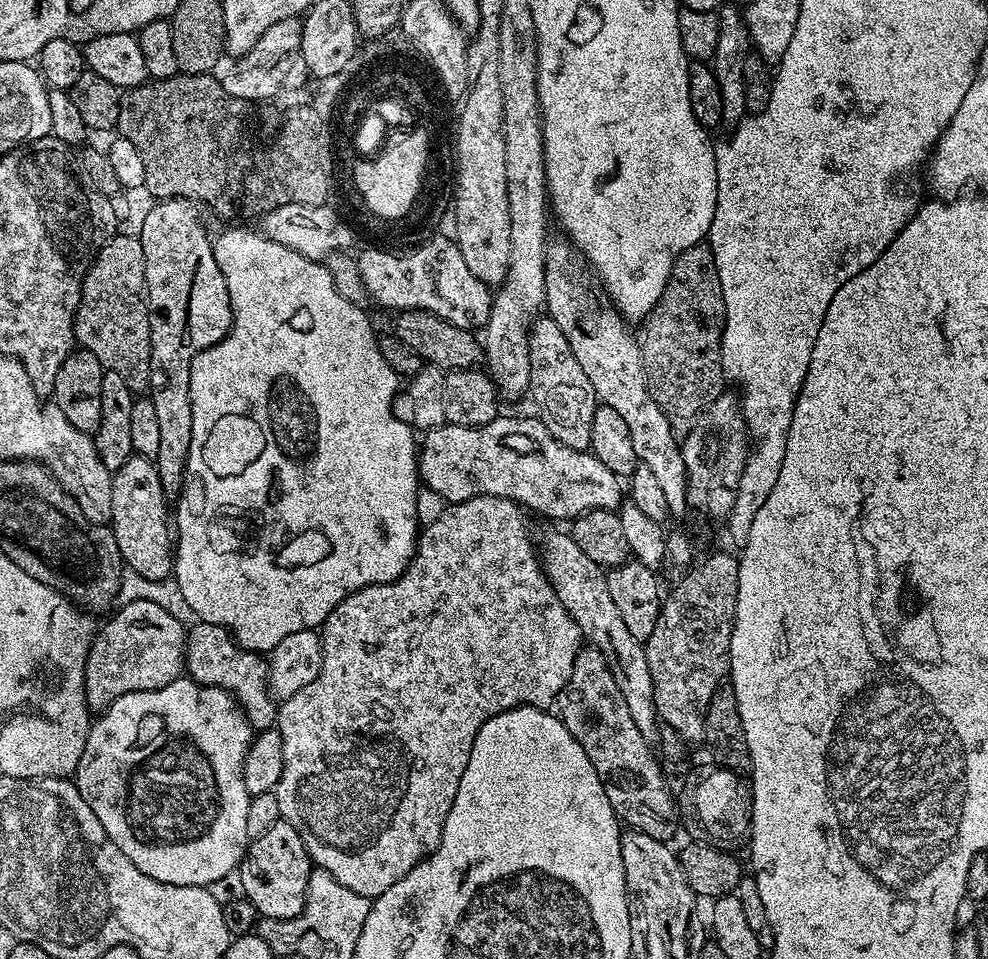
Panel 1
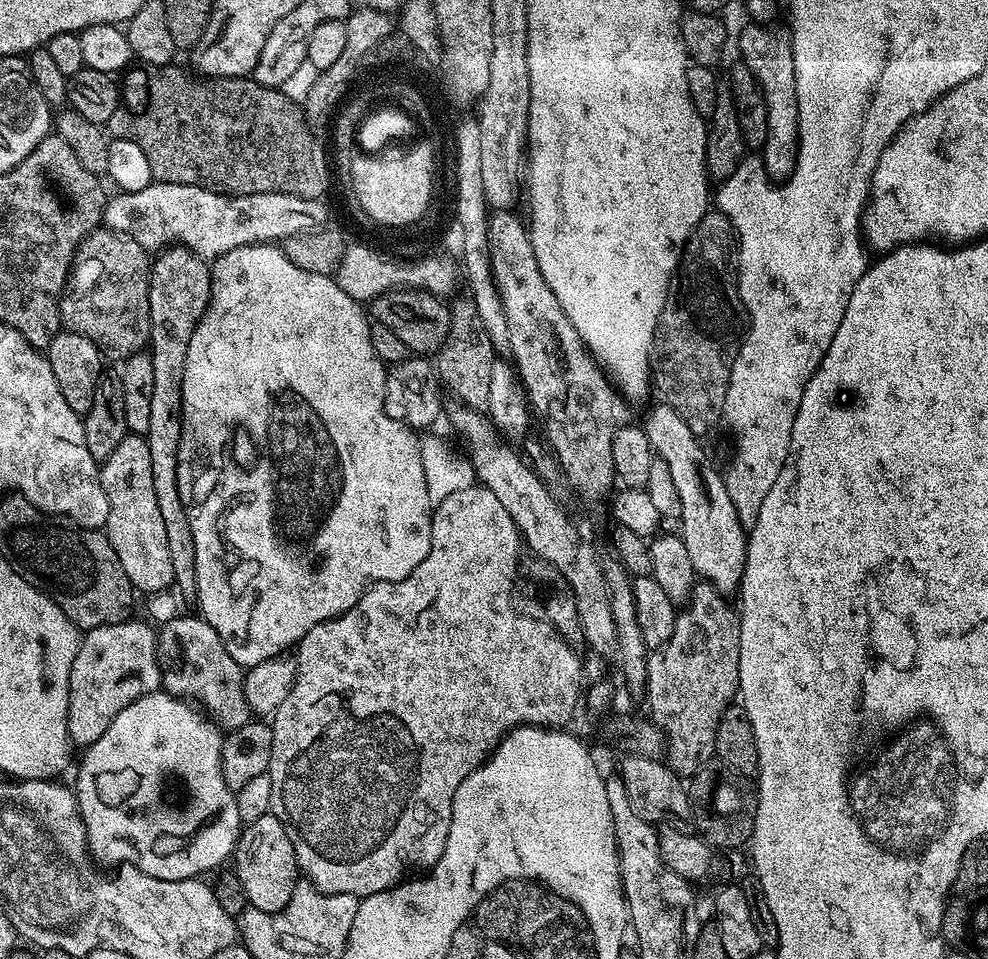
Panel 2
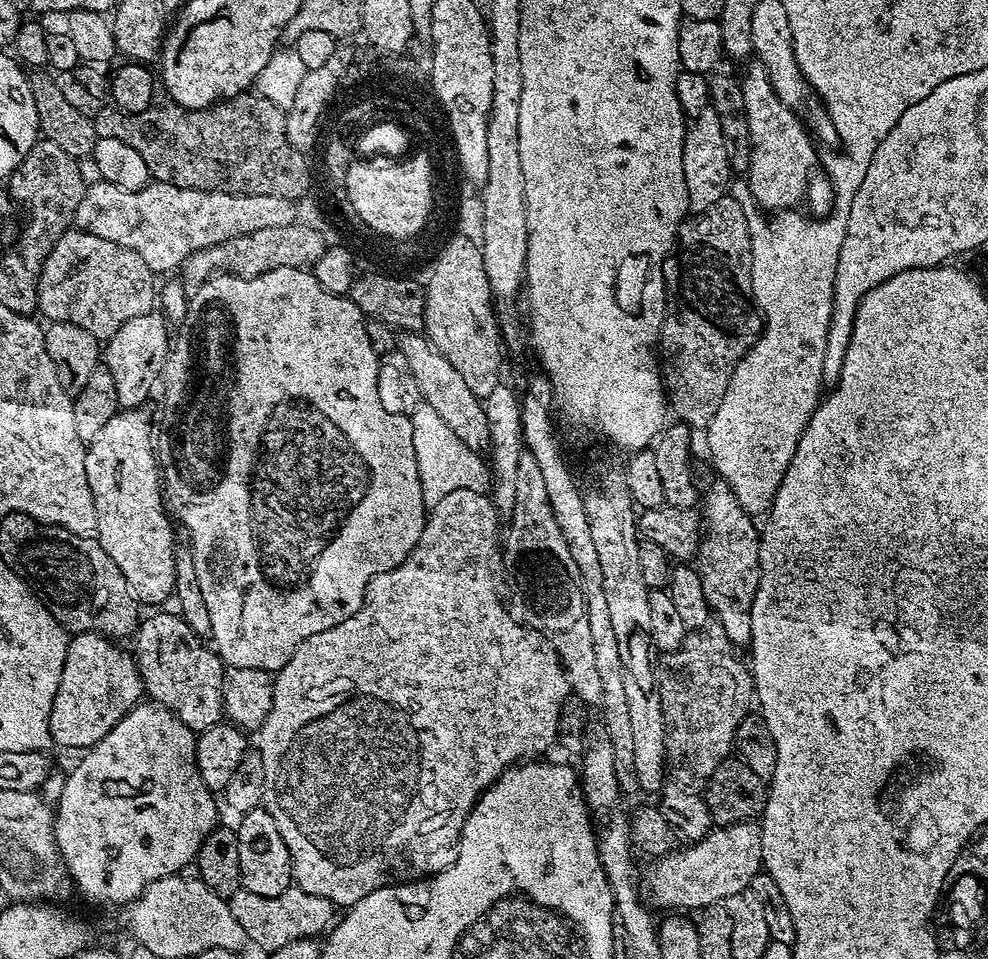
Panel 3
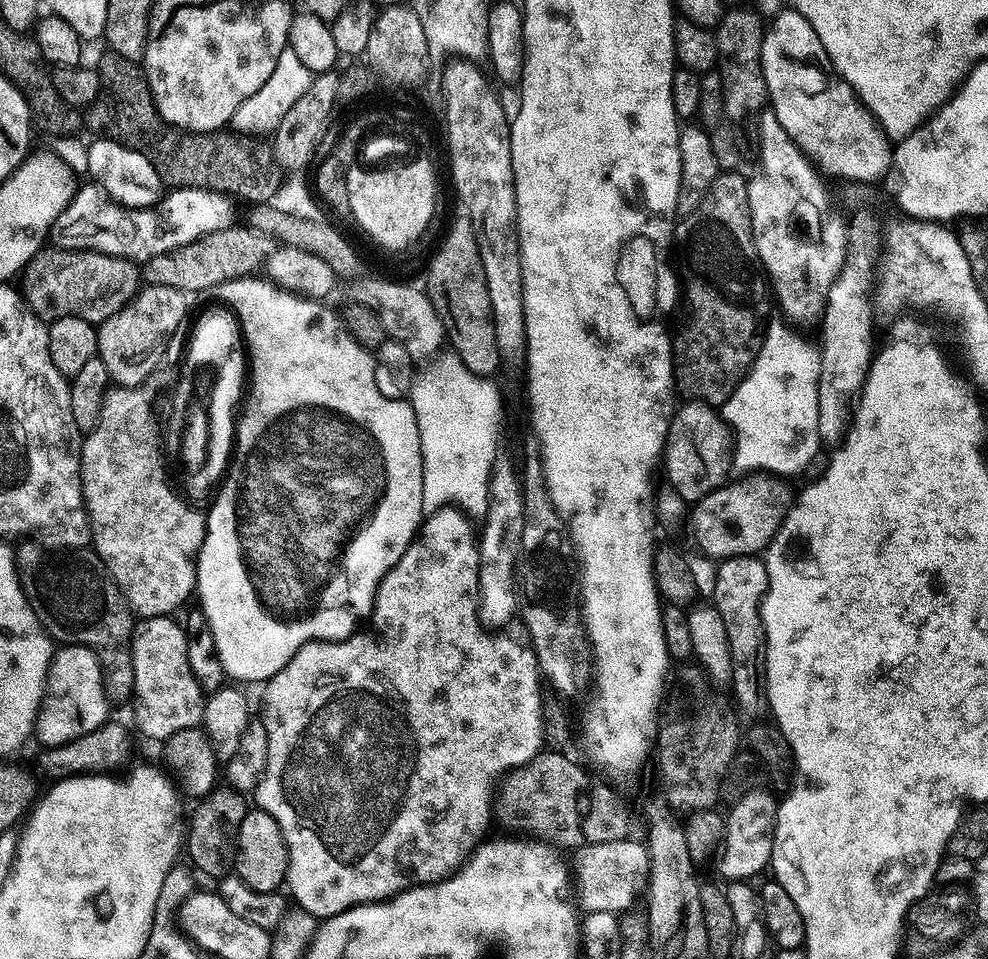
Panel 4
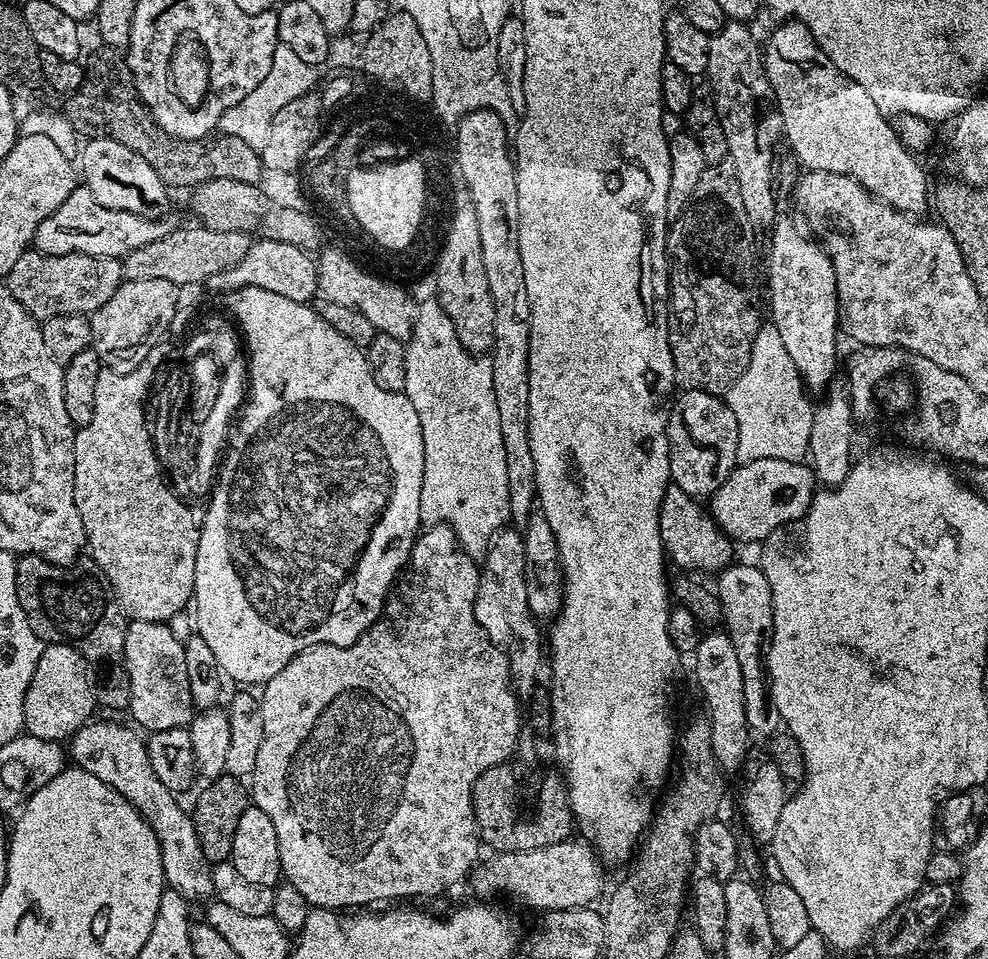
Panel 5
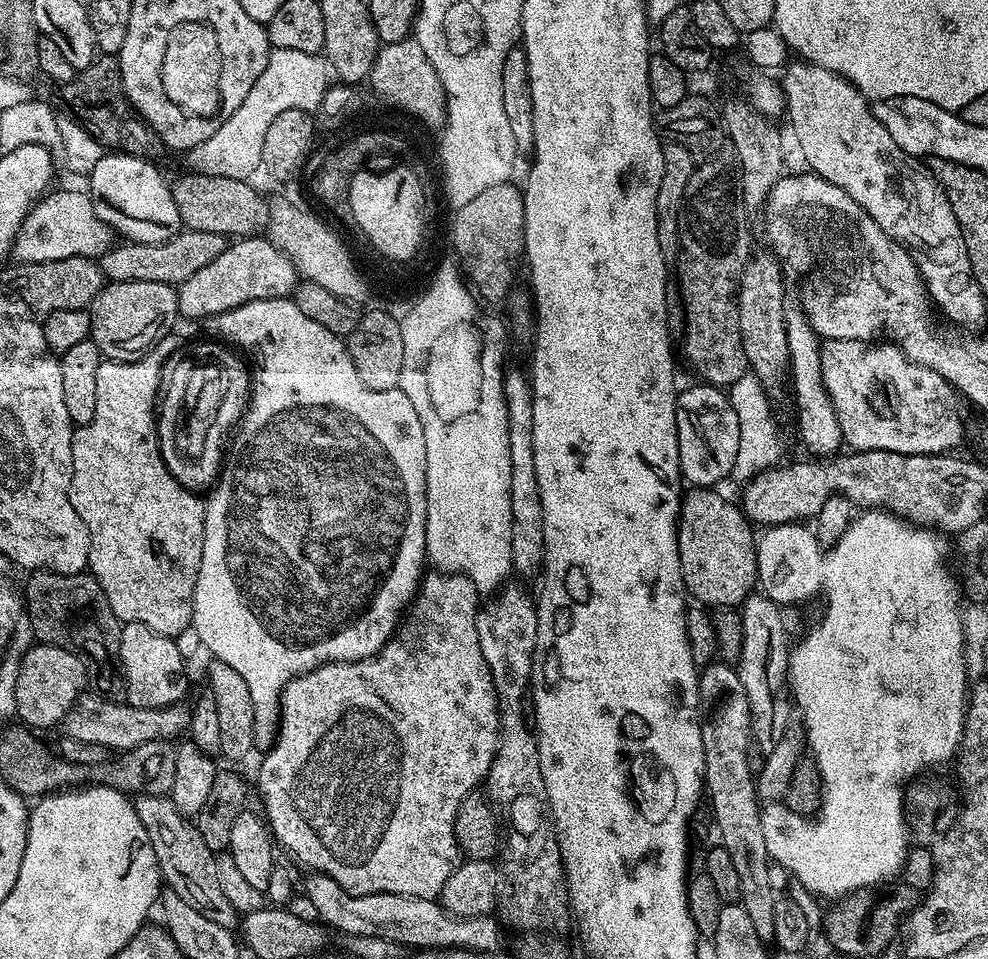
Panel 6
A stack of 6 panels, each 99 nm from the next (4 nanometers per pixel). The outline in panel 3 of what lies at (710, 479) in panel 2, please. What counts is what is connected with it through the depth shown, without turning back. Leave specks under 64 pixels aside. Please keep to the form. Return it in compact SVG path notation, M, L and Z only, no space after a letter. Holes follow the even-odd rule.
M716 482L709 492L705 491L702 496L702 520L706 525L706 535L703 537L698 553L698 571L702 578L702 594L706 594L711 615L715 623L730 638L730 642L737 646L751 645L750 620L752 607L754 606L754 594L758 594L758 582L760 581L760 537L758 528L755 528L753 517L734 498L728 485Z

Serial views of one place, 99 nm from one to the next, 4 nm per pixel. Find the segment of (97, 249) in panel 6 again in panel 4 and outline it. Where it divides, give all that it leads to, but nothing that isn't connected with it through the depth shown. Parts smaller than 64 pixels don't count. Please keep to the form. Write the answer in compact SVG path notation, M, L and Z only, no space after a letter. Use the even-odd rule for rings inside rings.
M88 182L85 188L84 185L77 187L72 201L52 223L50 240L57 248L82 248L120 256L123 260L147 262L235 225L238 218L232 204L236 205L231 195L208 188L173 188L150 208L127 208L113 200L105 188Z

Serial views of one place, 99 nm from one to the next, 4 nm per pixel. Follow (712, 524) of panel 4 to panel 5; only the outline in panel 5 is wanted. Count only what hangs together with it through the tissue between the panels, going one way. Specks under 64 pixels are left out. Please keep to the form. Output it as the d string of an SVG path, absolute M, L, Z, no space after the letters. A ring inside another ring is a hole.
M758 458L745 464L737 463L730 478L726 478L726 482L712 493L710 511L716 525L728 535L729 540L741 540L744 544L752 544L755 540L756 543L763 542L774 530L802 518L817 491L816 474L807 463Z

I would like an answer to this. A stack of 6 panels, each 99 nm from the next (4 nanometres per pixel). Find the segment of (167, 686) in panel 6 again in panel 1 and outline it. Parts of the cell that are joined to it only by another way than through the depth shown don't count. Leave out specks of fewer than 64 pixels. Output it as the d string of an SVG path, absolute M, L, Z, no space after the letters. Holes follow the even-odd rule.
M193 623L186 632L184 668L197 684L230 692L256 732L265 732L277 723L278 701L268 689L267 659L261 653L239 647L227 628L217 624Z

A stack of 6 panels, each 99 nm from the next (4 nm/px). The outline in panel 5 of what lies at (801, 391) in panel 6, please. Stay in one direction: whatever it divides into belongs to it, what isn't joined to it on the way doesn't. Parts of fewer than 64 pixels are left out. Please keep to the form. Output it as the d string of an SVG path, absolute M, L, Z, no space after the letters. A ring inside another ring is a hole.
M783 218L777 219L773 223L770 229L770 235L772 235L772 241L768 244L768 292L766 288L766 300L768 296L768 304L772 307L772 320L770 320L771 327L778 330L778 338L782 338L782 346L786 346L786 354L790 354L790 358L794 361L794 366L798 370L798 374L804 379L804 387L809 393L824 394L828 391L829 384L834 380L832 375L836 370L836 328L838 332L838 325L841 323L840 310L838 307L838 301L836 298L836 275L834 274L834 266L832 260L825 254L823 247L811 235L805 234L802 231L799 223L791 224L788 220Z

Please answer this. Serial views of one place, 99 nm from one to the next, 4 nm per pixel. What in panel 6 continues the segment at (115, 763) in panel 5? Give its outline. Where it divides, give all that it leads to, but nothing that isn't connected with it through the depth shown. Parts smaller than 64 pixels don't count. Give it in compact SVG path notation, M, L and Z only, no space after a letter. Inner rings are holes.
M140 794L135 797L134 803L142 826L146 826L150 846L154 846L154 858L160 867L163 883L172 888L182 902L194 906L198 914L210 918L210 922L218 922L218 926L229 930L235 929L238 913L222 891L216 865L217 853L206 846L195 823L181 814L168 794Z

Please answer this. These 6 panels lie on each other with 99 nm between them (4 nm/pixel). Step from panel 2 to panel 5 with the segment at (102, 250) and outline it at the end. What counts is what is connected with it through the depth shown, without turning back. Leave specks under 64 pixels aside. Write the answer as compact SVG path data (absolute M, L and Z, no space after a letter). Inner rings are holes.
M29 250L14 262L14 270L6 277L10 294L37 322L54 318L58 314L79 316L97 312L110 298L114 290L123 284L124 265L114 256L91 256L81 252L70 254L46 254Z

